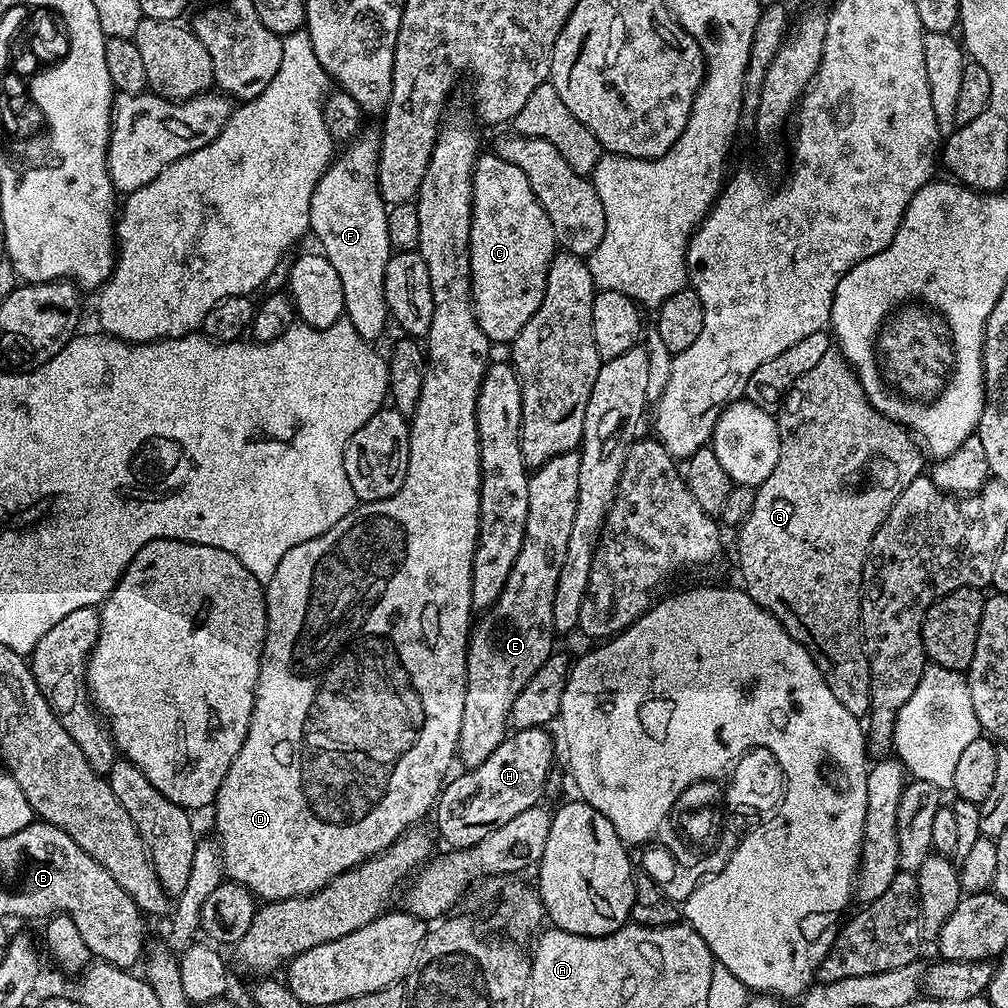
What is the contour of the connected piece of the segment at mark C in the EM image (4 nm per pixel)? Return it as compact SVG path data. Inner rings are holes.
M495 154L476 157L476 169L472 171L472 229L470 230L470 270L472 271L472 309L482 334L493 345L515 340L516 335L534 318L534 310L542 306L542 294L546 290L546 274L550 262L556 257L558 245L556 231L546 218L546 210L534 198L526 174L510 162Z

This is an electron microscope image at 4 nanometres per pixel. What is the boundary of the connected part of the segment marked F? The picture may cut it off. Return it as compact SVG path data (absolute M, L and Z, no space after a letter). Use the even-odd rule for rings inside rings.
M361 131L356 139L347 145L344 153L337 155L314 186L314 194L310 198L310 232L320 243L319 251L330 260L338 275L342 278L345 308L343 315L352 323L354 330L363 340L376 342L390 324L388 303L384 297L386 282L386 262L393 255L394 249L390 242L390 234L386 234L388 208L380 196L378 186L378 162L380 161L380 137L374 131Z

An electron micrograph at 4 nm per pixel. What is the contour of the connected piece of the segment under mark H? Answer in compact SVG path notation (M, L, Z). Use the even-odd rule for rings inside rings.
M522 728L505 735L498 750L494 750L482 766L461 771L461 776L453 775L441 787L434 817L441 838L448 843L445 845L452 850L474 846L498 830L498 826L506 826L514 814L522 814L522 810L530 810L530 806L541 803L540 794L551 768L552 736L548 730Z

